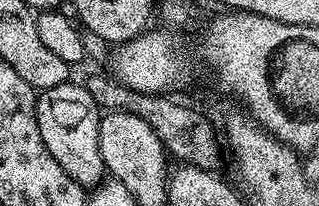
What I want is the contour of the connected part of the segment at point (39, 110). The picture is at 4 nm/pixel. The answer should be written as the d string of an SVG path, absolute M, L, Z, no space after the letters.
M68 81L53 89L38 92L35 116L37 129L41 129L41 141L45 141L45 149L53 153L53 161L57 161L57 165L61 165L69 177L73 177L73 181L77 181L84 189L94 189L104 182L105 168L99 144L101 108L83 85Z

